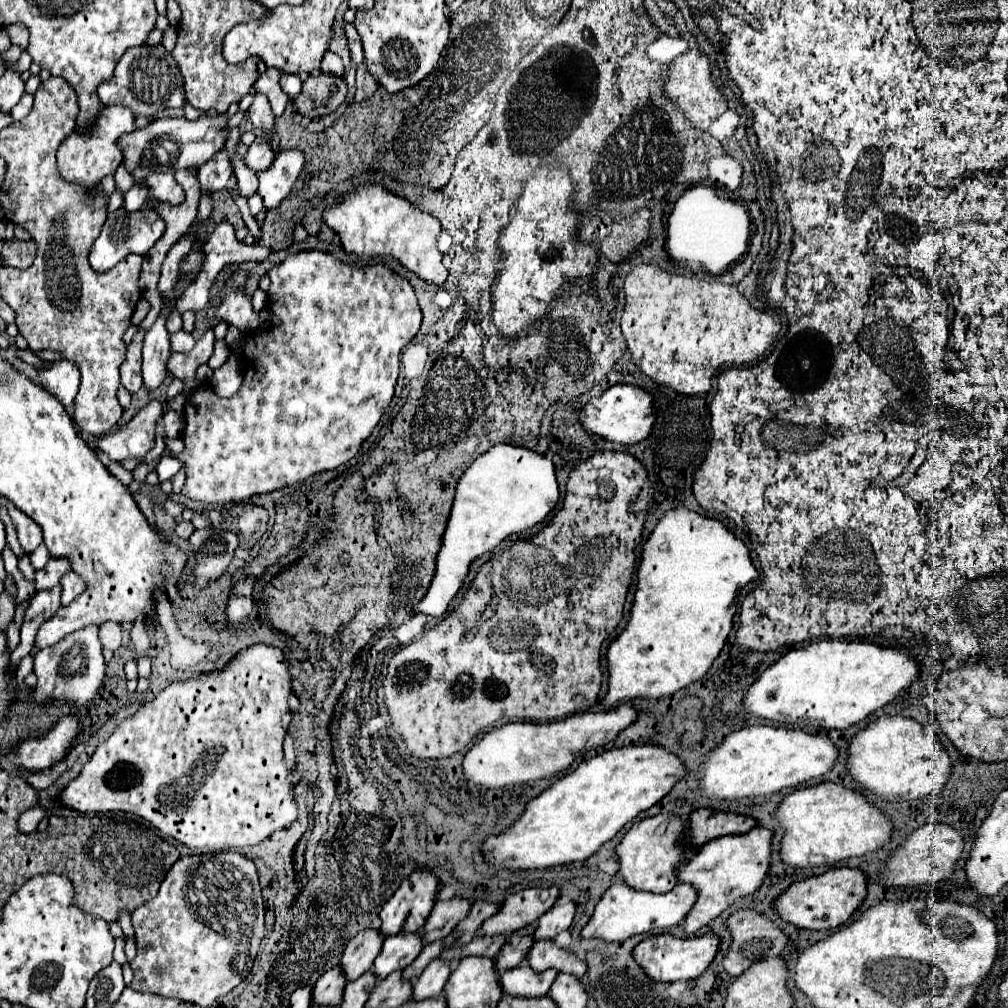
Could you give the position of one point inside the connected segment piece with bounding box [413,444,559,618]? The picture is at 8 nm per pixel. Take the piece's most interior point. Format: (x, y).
(508, 489)

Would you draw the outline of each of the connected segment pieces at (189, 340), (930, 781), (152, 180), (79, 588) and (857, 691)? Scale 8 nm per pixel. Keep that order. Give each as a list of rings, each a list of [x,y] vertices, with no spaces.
[[[181,330],[181,332],[177,332],[177,334],[171,334],[171,344],[173,344],[173,350],[175,352],[189,352],[191,348],[193,348],[193,334],[191,332],[185,332],[185,330]]]
[[[881,716],[857,730],[847,744],[847,774],[873,796],[883,800],[915,800],[939,792],[949,776],[951,760],[935,734],[927,736],[925,728],[903,716]]]
[[[167,172],[167,174],[153,174],[145,180],[149,184],[149,200],[167,200],[171,204],[181,204],[185,200],[185,192],[183,188],[177,184],[175,174]]]
[[[67,572],[63,578],[61,578],[61,586],[63,586],[63,592],[61,592],[61,604],[67,606],[71,604],[81,592],[87,590],[87,584],[81,576],[77,576],[75,572]]]
[[[819,640],[791,650],[769,666],[743,696],[747,714],[781,722],[783,716],[821,730],[847,728],[865,720],[873,710],[891,702],[917,680],[919,668],[903,650],[881,648],[869,642]]]

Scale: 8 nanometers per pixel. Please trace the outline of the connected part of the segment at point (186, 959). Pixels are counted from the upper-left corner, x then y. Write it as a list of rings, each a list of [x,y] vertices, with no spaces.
[[[239,852],[181,856],[157,896],[133,910],[131,926],[137,942],[131,988],[211,1006],[249,976],[265,936],[257,868]]]

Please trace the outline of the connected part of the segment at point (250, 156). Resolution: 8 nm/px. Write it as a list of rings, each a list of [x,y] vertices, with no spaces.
[[[259,134],[257,138],[255,138],[255,142],[249,146],[249,150],[247,150],[247,154],[245,154],[245,164],[251,168],[251,170],[265,170],[265,168],[269,168],[269,164],[273,162],[273,158],[275,158],[275,152],[273,152],[273,148],[269,146],[269,140],[263,136],[263,134]]]

